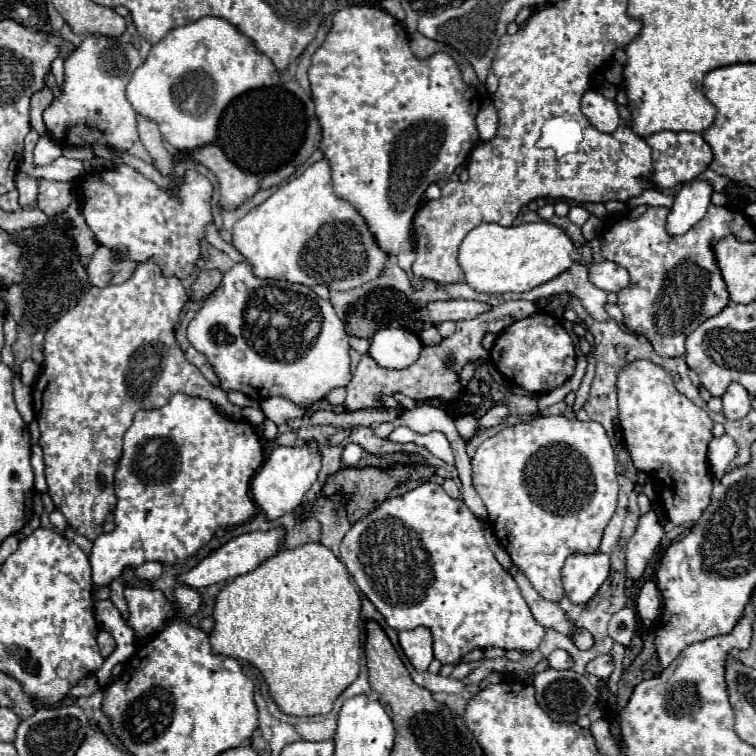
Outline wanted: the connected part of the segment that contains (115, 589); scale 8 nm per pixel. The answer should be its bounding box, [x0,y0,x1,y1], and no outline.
[109,578,129,618]

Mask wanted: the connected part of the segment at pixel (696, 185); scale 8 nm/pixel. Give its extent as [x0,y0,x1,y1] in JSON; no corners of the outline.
[667,180,713,234]

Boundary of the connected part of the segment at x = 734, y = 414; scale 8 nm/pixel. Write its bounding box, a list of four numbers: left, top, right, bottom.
[721,382,751,420]

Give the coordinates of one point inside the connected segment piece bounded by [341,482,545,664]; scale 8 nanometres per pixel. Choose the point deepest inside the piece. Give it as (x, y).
(422, 559)

